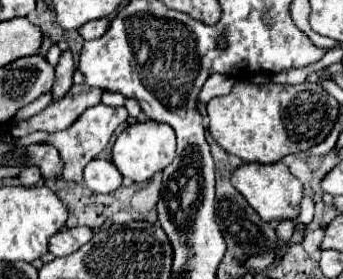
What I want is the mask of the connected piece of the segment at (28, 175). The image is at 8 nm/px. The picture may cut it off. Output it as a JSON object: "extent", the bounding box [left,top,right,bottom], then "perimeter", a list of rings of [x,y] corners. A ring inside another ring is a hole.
{"extent":[18,167,42,185],"perimeter":[[[28,167],[26,171],[22,171],[22,173],[18,175],[18,179],[20,179],[22,185],[36,185],[36,183],[42,179],[42,173],[40,173],[36,167]]]}

